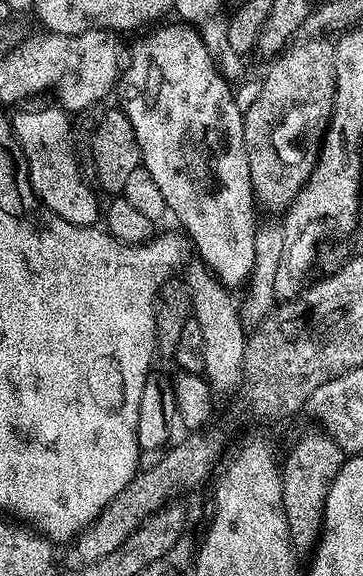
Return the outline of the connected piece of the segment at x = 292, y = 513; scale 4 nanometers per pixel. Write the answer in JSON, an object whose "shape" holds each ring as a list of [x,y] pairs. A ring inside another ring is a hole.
{"shape":[[[325,431],[304,433],[292,445],[288,458],[283,458],[282,503],[286,507],[286,523],[290,527],[292,547],[297,551],[315,550],[324,528],[324,508],[328,488],[334,483],[338,471],[342,471],[346,454],[342,447]]]}

